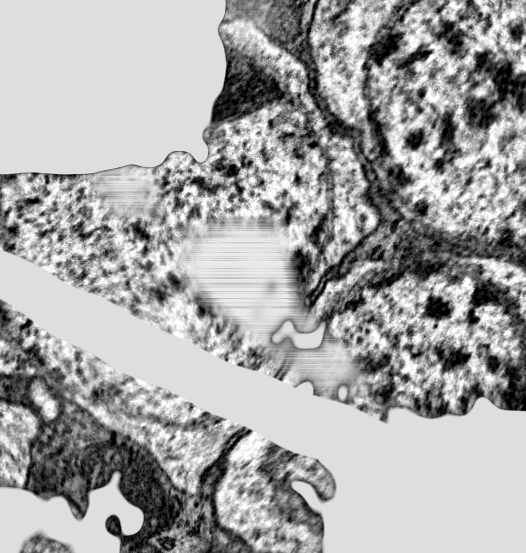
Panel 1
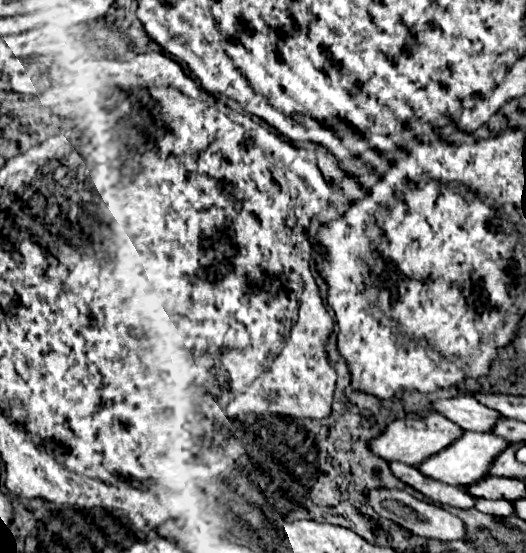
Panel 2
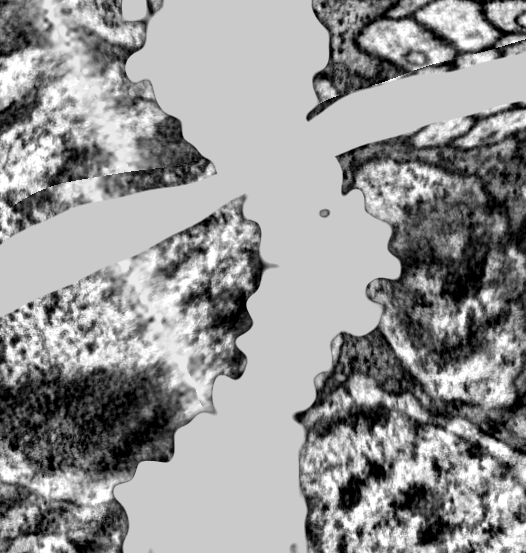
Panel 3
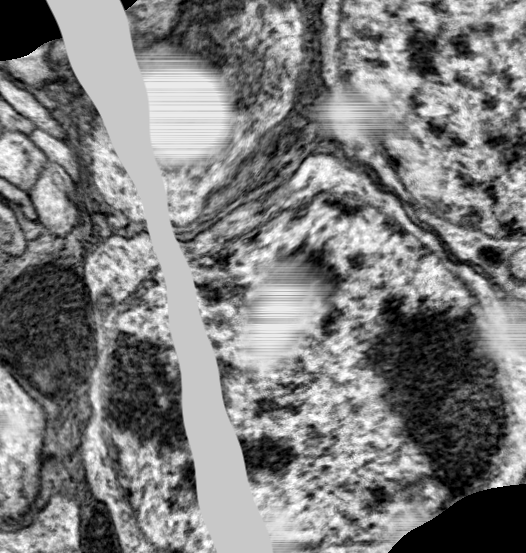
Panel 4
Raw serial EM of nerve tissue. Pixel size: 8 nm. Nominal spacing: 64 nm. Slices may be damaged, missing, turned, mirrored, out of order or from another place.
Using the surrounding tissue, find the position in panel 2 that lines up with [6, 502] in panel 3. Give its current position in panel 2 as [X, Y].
[14, 122]

